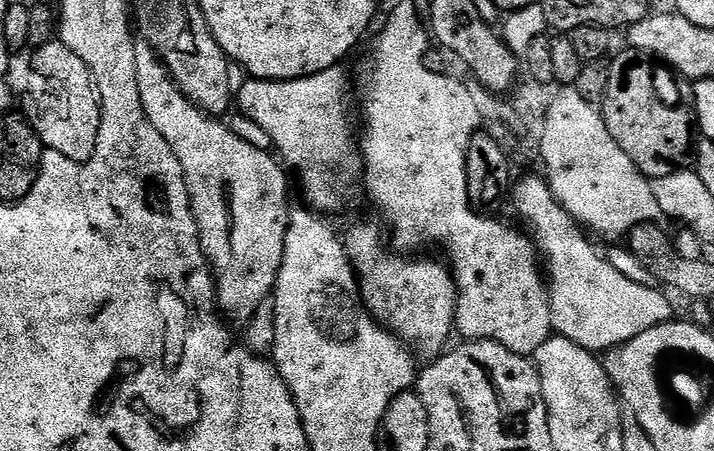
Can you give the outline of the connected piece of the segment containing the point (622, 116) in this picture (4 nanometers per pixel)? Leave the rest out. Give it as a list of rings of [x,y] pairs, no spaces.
[[[617,51],[611,57],[613,60],[608,68],[608,85],[604,88],[602,115],[614,142],[618,142],[622,150],[626,150],[626,154],[634,162],[634,166],[638,166],[640,172],[649,178],[665,176],[677,171],[687,156],[689,159],[694,148],[694,84],[687,76],[681,76],[667,66],[661,66],[646,52],[627,51]]]

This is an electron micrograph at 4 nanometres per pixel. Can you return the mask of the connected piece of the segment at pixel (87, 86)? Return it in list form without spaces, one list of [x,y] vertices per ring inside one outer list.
[[[61,40],[35,49],[31,55],[24,90],[35,110],[27,109],[25,116],[49,151],[76,163],[89,161],[97,148],[98,130],[101,129],[100,99],[92,72]]]

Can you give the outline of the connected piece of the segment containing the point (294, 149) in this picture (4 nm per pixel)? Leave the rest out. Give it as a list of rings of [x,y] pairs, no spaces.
[[[337,66],[293,80],[248,78],[241,88],[239,85],[234,96],[238,108],[240,104],[241,114],[250,123],[257,124],[272,139],[271,147],[278,153],[279,159],[289,169],[297,168],[300,171],[300,180],[304,183],[305,194],[308,195],[307,207],[321,214],[354,208],[361,202],[364,194],[364,159],[359,149],[357,129],[356,132],[352,129],[352,84],[342,69],[343,67]]]

